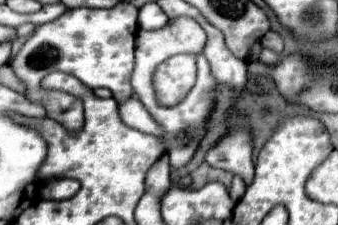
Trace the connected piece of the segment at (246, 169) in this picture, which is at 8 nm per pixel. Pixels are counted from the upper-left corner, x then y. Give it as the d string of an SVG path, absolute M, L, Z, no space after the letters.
M239 125L235 133L225 137L223 141L219 141L217 147L213 147L207 153L205 161L211 167L225 169L229 173L235 173L235 175L243 177L245 185L251 185L253 175L255 175L255 165L253 165L253 159L251 159L251 149L253 149L251 137Z

